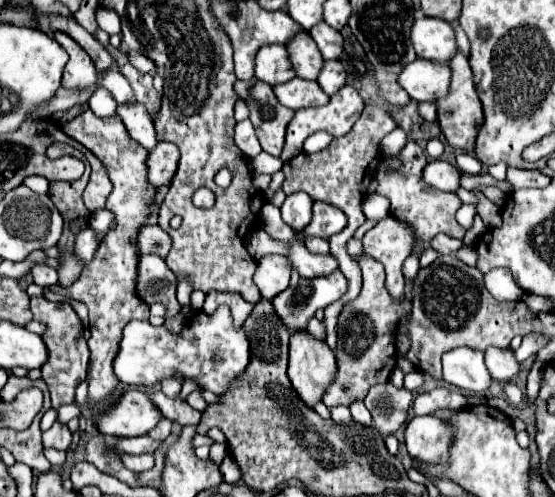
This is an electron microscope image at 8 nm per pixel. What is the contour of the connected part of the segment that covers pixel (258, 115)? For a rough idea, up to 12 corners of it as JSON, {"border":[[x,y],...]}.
{"border":[[254,81],[244,99],[262,149],[280,157],[294,111],[272,85]]}

